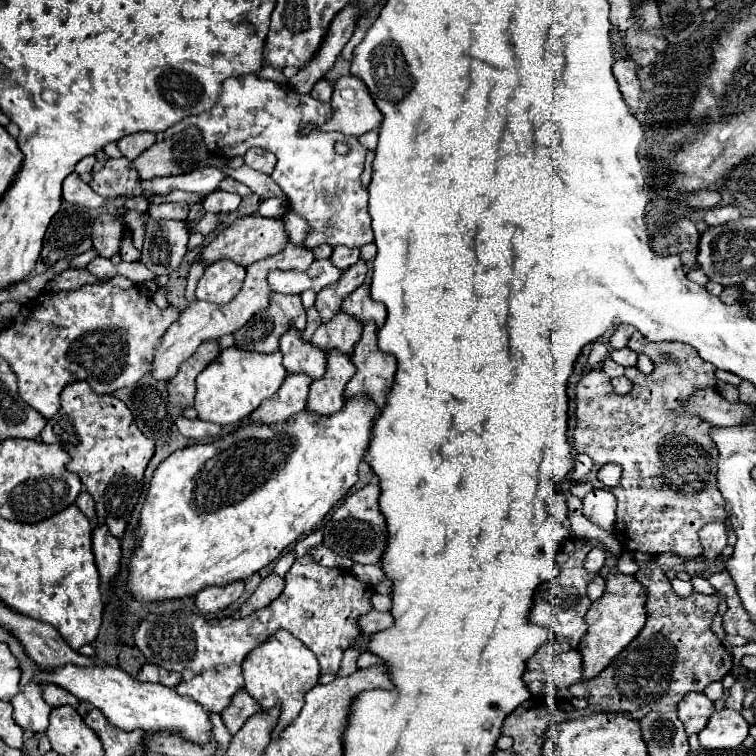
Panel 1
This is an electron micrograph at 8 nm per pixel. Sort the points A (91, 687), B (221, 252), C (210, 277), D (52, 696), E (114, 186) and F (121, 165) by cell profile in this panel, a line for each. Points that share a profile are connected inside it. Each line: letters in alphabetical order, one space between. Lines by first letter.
A
B
C
D
E F

